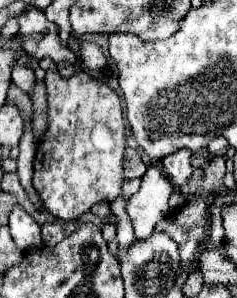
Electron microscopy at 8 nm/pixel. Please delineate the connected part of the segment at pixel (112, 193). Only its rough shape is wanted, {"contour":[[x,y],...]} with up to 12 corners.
{"contour":[[47,72],[33,188],[75,220],[123,186],[119,96]]}

